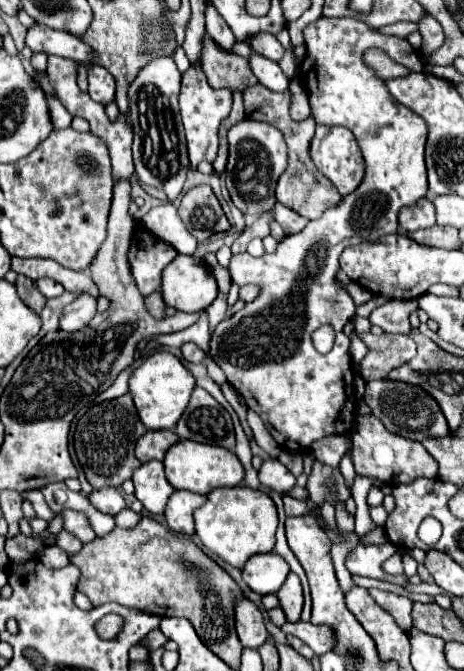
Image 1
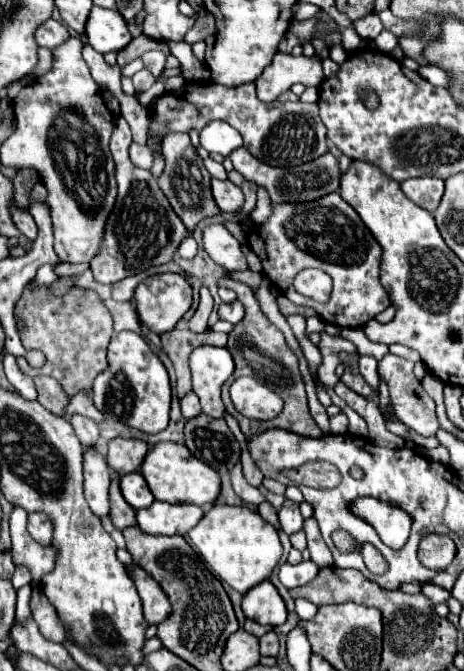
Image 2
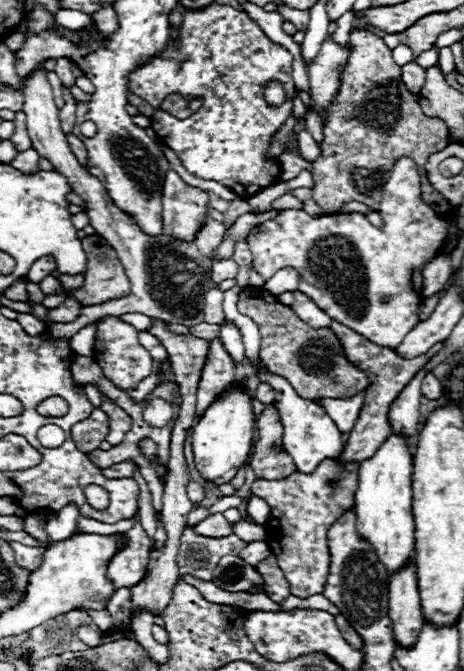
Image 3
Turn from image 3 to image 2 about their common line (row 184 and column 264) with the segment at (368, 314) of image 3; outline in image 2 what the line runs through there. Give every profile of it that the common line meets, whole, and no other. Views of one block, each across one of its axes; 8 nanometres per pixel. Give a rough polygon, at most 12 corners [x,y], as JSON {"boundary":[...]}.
{"boundary":[[252,376],[234,380],[232,404],[246,418],[272,420],[284,402]]}

